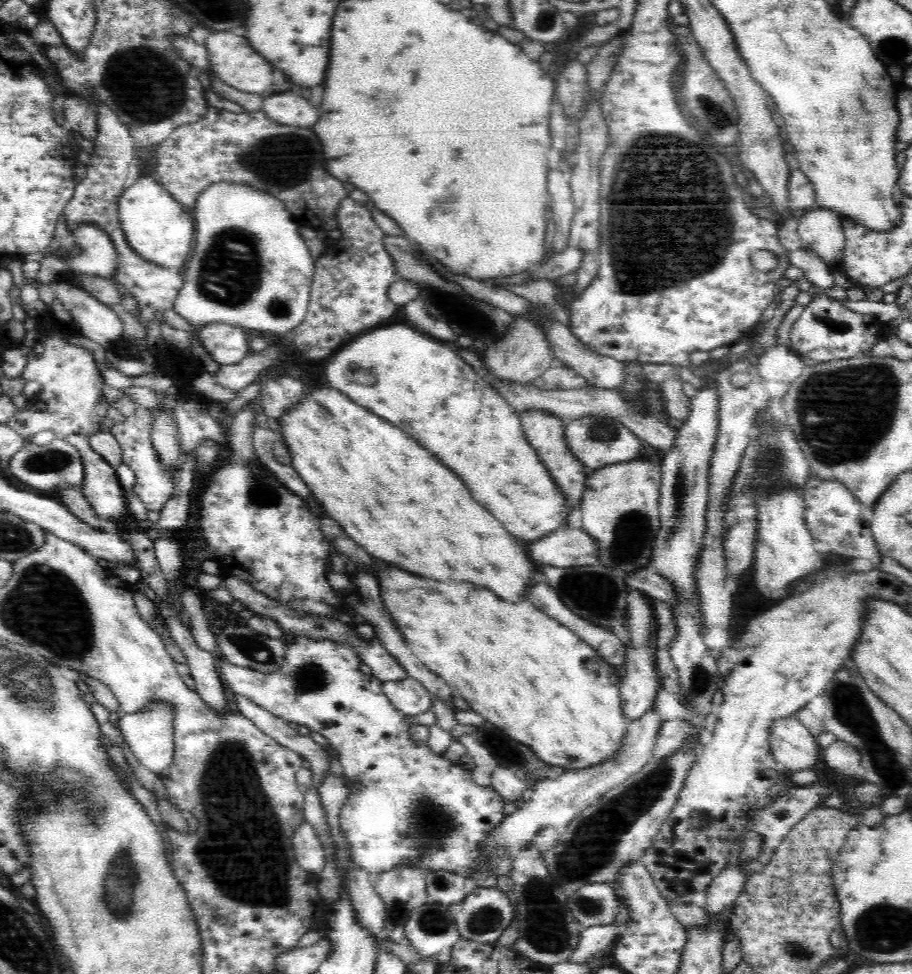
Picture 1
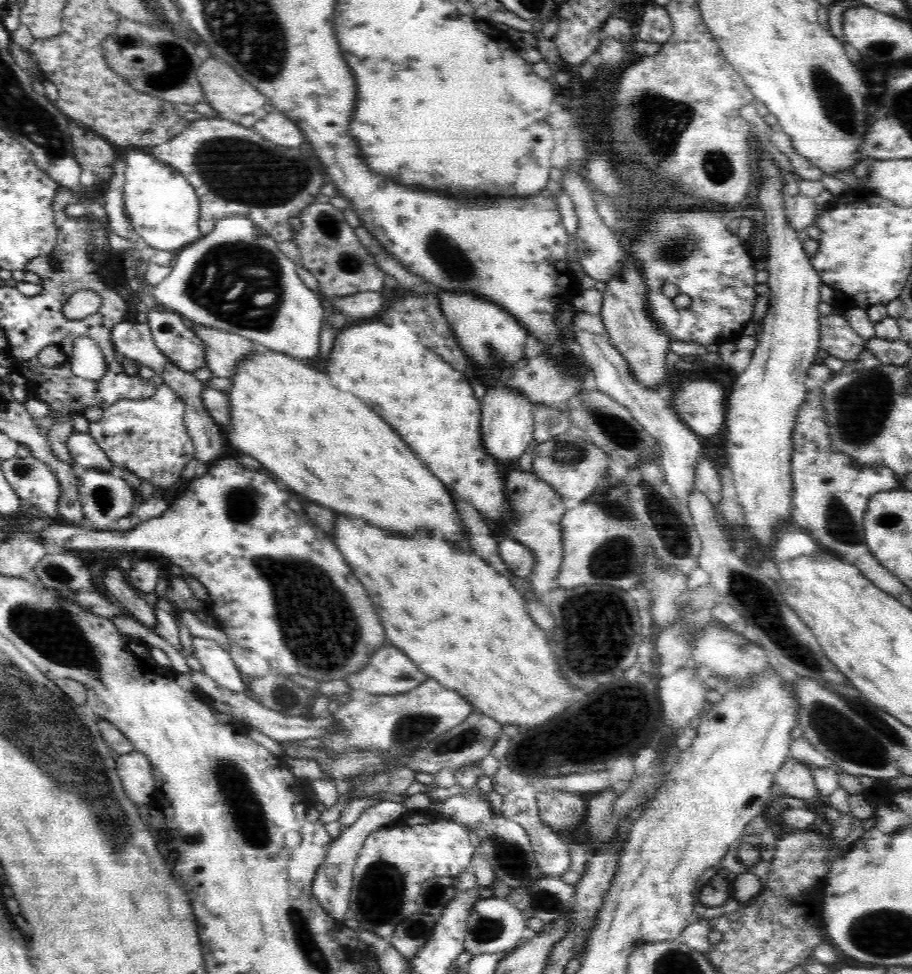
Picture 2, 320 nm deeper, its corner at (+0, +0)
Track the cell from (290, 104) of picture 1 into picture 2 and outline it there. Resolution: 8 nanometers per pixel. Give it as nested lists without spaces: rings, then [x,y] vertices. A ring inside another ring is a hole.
[[[279,111],[278,114],[261,116],[255,124],[254,129],[258,134],[280,146],[296,148],[305,144],[305,137],[303,131],[299,129],[298,123]]]

